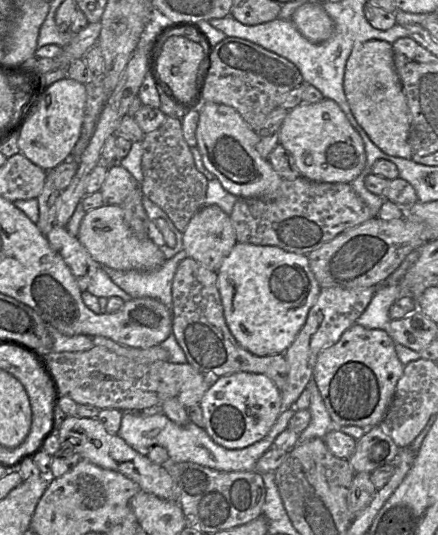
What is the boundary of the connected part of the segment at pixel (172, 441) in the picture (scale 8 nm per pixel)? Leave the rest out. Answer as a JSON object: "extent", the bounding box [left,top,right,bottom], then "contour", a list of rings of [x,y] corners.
{"extent":[117,408,294,472],"contour":[[[294,408],[283,410],[263,439],[242,449],[227,449],[215,443],[205,429],[195,425],[192,421],[185,425],[179,425],[161,410],[148,413],[123,412],[117,434],[134,450],[142,454],[146,454],[147,450],[155,445],[164,447],[169,454],[171,463],[191,462],[223,472],[255,471],[255,465],[260,457],[273,446],[275,438],[288,428],[294,411]]]}

